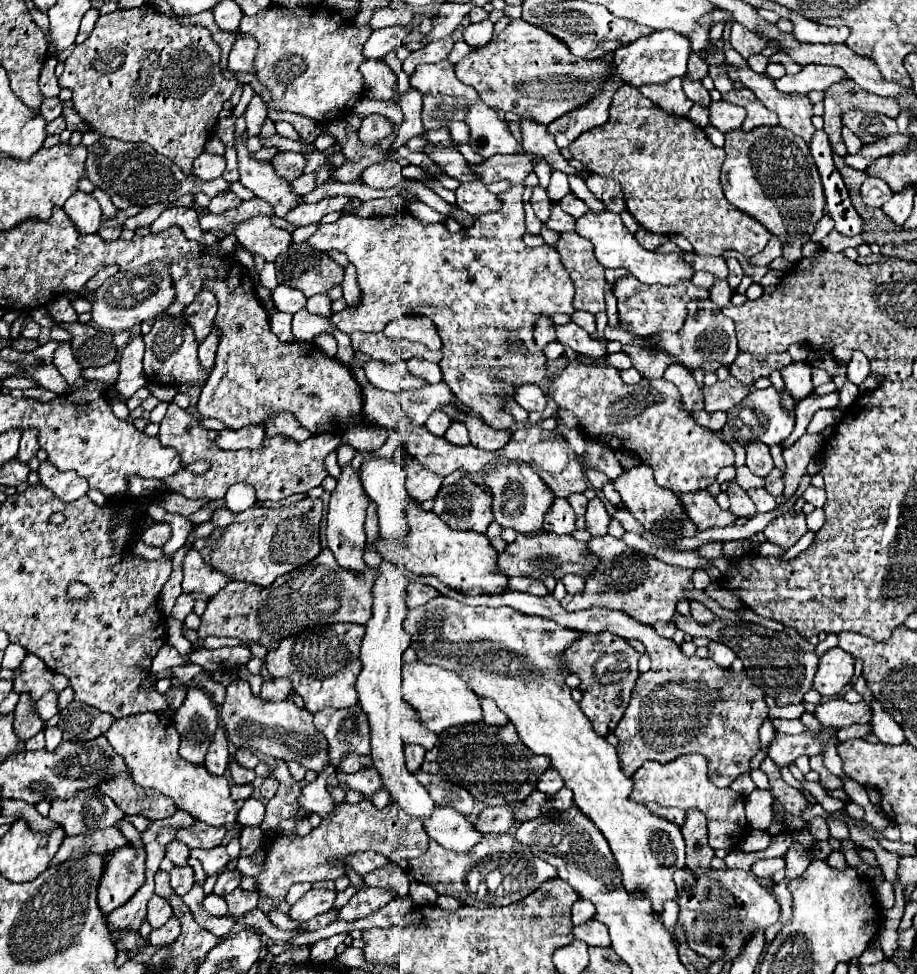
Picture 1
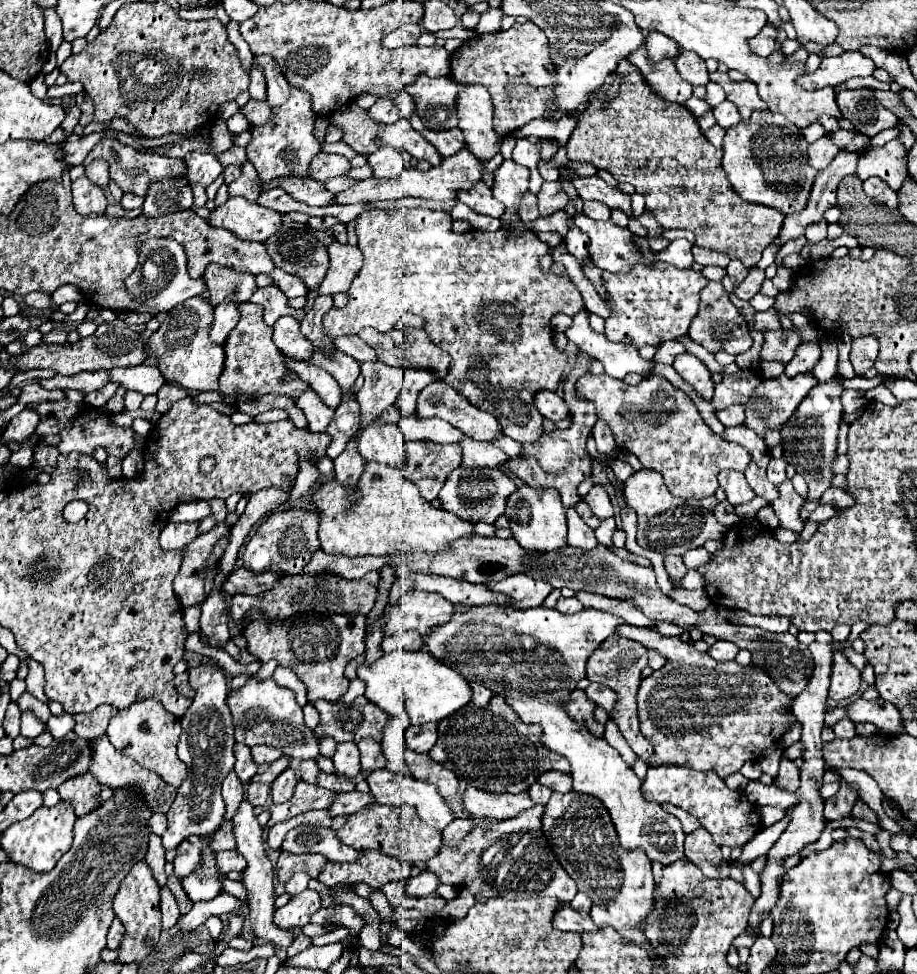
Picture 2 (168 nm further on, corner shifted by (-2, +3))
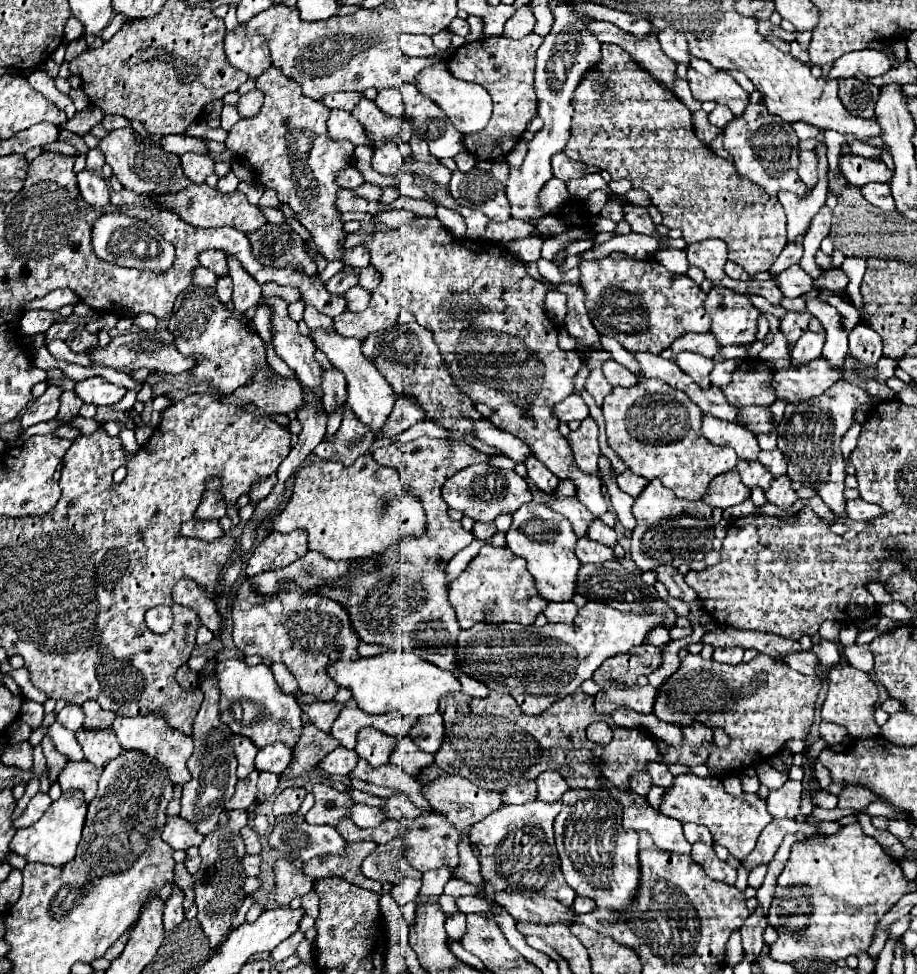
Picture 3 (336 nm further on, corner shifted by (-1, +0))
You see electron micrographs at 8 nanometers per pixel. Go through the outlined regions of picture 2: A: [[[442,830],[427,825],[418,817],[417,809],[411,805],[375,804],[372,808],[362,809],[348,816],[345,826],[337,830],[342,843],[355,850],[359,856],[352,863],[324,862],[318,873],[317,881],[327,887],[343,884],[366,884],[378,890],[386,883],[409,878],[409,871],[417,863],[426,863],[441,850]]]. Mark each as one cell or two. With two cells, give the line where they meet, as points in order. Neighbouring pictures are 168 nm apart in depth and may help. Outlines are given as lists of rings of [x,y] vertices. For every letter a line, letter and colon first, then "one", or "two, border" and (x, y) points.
A: two, border (359, 850), (375, 848), (400, 861), (408, 862), (411, 866)

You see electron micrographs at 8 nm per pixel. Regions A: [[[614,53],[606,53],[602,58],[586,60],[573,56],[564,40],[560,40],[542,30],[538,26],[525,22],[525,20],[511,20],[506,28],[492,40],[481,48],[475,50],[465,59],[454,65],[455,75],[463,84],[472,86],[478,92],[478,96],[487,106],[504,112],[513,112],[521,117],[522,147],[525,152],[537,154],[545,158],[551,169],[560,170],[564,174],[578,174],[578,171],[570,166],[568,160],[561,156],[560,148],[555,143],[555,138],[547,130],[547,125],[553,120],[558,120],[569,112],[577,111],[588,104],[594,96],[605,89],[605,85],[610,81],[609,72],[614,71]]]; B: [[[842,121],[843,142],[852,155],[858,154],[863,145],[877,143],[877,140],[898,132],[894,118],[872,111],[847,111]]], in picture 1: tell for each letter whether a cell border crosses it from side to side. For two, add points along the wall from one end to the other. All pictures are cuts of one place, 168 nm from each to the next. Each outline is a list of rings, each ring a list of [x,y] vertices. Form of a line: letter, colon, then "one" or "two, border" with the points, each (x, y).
A: two, border (521, 117), (530, 116), (546, 126)
B: two, border (844, 127), (846, 126), (863, 144)

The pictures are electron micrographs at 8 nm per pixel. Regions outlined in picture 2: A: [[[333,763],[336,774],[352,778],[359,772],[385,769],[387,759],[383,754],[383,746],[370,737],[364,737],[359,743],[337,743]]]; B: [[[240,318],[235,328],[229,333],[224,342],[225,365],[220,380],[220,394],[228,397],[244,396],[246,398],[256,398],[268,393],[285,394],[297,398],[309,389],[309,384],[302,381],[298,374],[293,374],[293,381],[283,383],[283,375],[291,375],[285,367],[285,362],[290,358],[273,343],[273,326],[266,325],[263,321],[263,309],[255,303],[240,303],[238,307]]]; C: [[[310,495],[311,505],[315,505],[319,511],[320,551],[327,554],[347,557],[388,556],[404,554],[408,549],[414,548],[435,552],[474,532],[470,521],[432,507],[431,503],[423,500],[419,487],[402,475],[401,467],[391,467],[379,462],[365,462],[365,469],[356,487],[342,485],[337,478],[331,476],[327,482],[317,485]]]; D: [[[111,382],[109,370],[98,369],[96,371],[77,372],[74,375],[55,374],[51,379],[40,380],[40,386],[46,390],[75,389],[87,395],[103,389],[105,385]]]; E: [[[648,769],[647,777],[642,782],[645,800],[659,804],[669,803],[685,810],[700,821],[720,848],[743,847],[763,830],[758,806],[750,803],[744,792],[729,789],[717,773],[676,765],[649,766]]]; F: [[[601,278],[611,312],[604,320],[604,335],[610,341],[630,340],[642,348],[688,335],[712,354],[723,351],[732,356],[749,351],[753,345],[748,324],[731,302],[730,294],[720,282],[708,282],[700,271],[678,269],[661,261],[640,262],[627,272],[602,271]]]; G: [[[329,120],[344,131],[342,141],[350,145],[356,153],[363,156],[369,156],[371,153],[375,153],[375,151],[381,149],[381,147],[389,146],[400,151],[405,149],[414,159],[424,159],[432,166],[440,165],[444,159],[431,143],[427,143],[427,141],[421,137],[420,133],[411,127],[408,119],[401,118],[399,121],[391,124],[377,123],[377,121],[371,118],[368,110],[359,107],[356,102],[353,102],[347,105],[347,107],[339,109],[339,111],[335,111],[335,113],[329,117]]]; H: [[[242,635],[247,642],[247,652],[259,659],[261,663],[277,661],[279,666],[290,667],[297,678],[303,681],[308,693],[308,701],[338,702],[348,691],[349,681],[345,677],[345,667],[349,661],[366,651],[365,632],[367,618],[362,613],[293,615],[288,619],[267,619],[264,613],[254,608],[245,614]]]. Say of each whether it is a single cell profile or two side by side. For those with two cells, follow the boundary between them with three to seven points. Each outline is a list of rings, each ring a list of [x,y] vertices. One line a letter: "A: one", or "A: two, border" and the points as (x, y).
A: two, border (356, 743), (359, 757), (362, 771)
B: one
C: one
D: one
E: one
F: two, border (708, 282), (699, 294), (698, 310), (689, 325), (688, 334)
G: one
H: one

